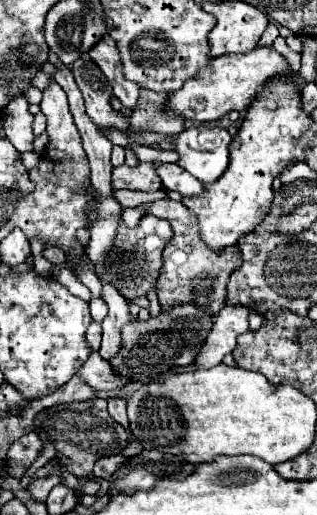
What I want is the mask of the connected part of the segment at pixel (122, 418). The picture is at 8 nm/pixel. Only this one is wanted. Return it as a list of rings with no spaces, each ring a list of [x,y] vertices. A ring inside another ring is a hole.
[[[108,398],[108,412],[110,416],[126,430],[130,442],[134,442],[134,434],[130,432],[130,422],[128,422],[128,414],[126,414],[126,400],[124,398]]]

